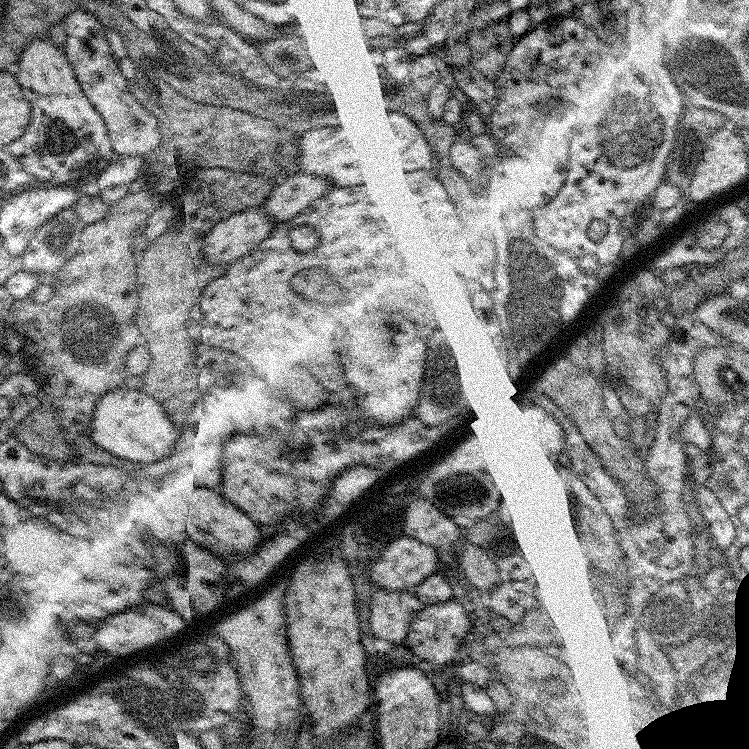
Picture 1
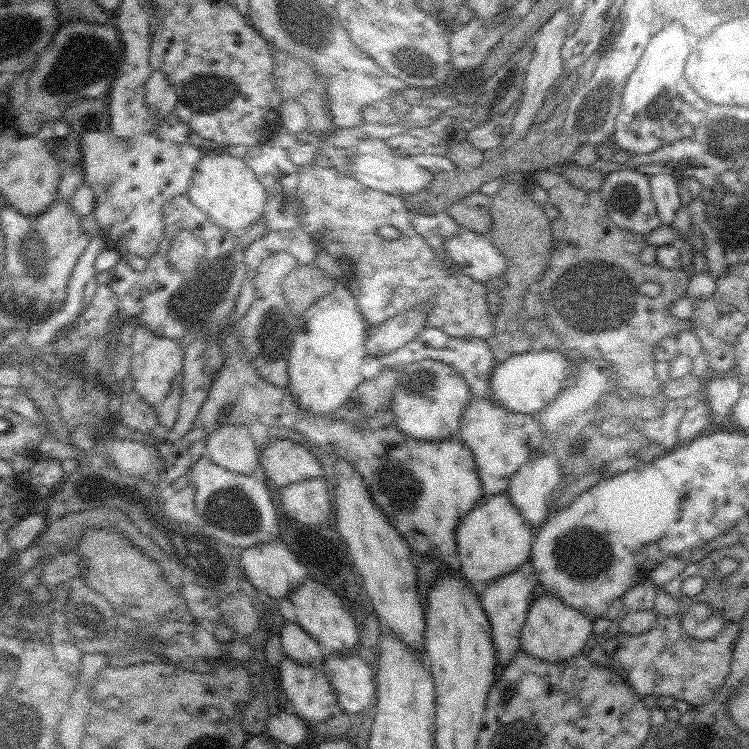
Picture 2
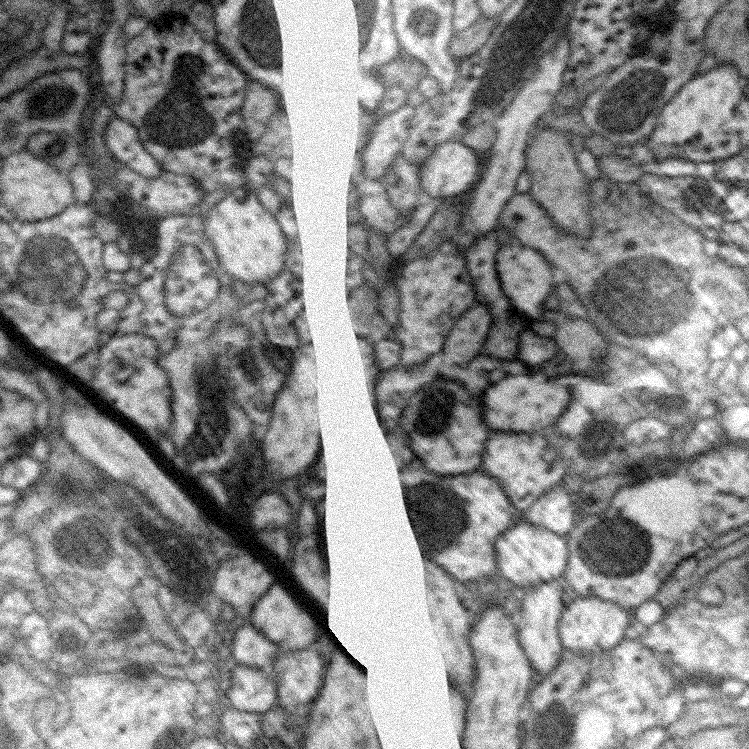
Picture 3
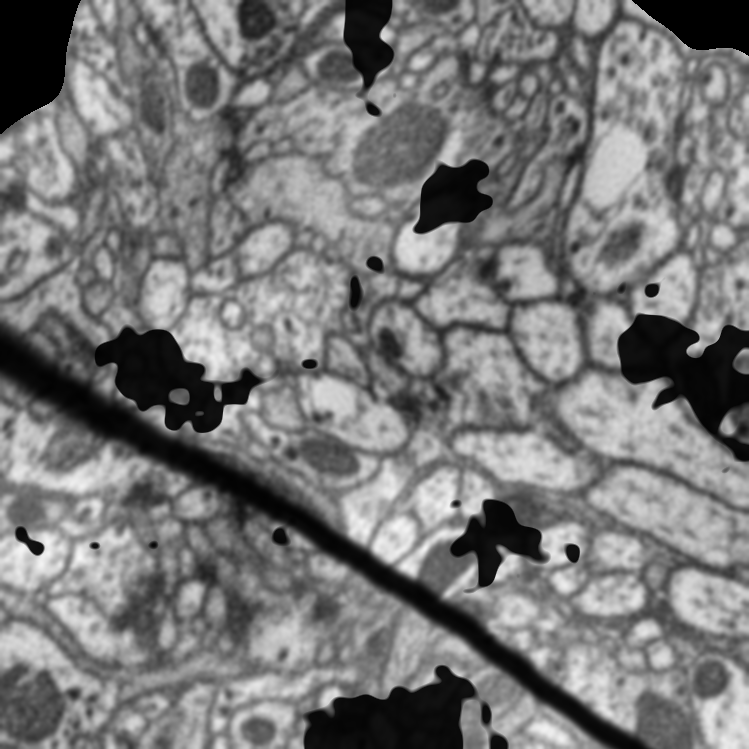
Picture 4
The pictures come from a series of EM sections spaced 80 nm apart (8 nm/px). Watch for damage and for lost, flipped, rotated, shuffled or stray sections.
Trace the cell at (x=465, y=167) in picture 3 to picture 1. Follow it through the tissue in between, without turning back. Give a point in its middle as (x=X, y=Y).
(x=340, y=153)

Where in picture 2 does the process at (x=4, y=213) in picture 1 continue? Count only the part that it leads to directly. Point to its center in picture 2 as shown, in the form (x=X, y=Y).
(x=665, y=196)

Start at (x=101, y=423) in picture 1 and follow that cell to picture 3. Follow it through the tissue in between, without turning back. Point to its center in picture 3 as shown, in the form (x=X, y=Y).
(x=519, y=403)

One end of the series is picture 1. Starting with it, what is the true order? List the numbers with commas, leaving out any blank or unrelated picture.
1, 4, 2, 3

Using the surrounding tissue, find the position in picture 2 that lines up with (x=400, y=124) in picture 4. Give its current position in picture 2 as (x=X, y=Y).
(x=611, y=281)

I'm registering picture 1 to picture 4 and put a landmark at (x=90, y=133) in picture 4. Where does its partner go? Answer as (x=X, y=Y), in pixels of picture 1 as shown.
(x=227, y=17)

